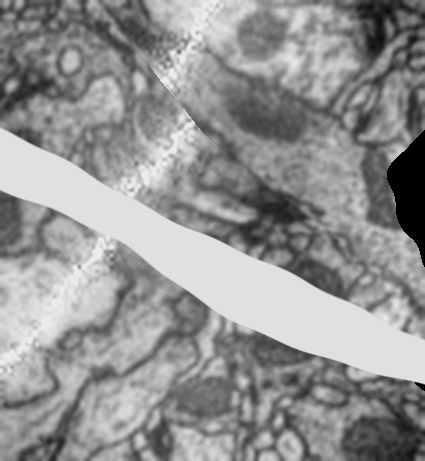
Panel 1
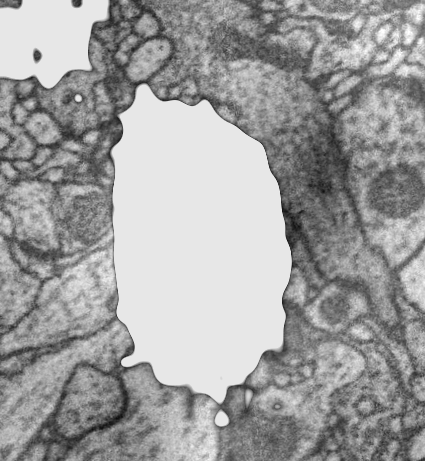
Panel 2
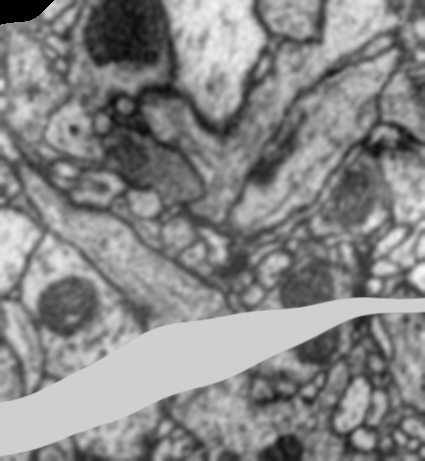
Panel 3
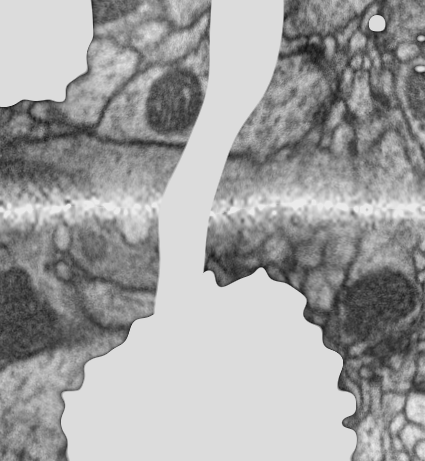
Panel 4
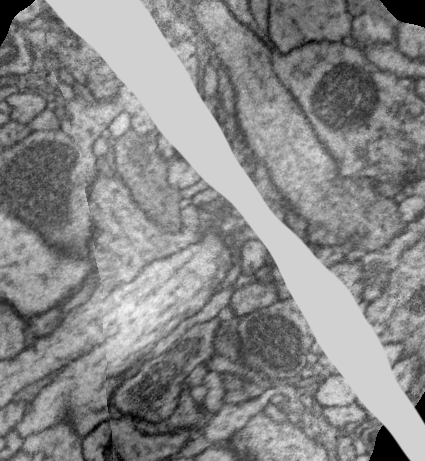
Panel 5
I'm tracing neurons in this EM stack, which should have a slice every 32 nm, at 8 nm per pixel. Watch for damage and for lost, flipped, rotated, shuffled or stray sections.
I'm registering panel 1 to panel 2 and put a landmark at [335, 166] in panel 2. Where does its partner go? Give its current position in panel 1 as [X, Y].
[276, 103]

